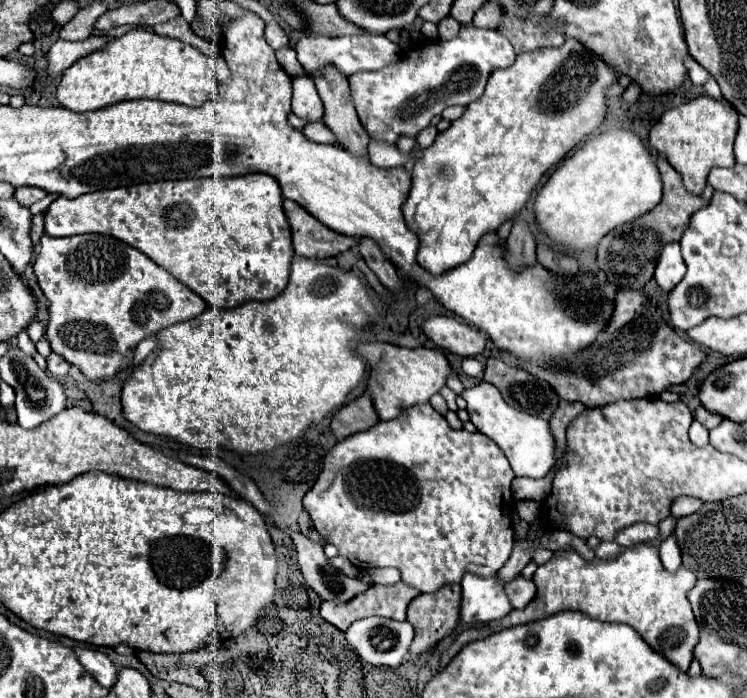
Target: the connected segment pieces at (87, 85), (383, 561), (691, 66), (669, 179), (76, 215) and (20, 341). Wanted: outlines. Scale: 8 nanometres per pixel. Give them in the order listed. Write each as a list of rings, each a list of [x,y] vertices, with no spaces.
[[[130,30],[128,34],[108,42],[104,48],[84,56],[82,60],[78,60],[76,64],[72,64],[64,76],[62,82],[58,86],[56,98],[58,102],[68,108],[68,110],[76,110],[76,112],[88,112],[88,110],[98,110],[122,100],[136,100],[136,98],[154,98],[154,100],[164,100],[164,102],[176,102],[176,104],[186,104],[186,106],[202,106],[204,102],[208,102],[210,98],[214,98],[218,88],[214,70],[206,64],[206,56],[192,48],[186,42],[180,42],[176,38],[166,38],[166,36],[158,36],[154,32],[148,30]]]
[[[414,404],[406,410],[402,410],[402,414],[396,420],[388,420],[388,422],[380,420],[370,430],[352,434],[352,436],[344,438],[342,442],[338,442],[326,454],[322,474],[318,476],[316,484],[304,494],[302,504],[304,504],[304,510],[310,514],[314,528],[324,536],[324,540],[328,544],[334,544],[338,548],[340,556],[346,556],[354,566],[360,566],[360,568],[392,566],[392,568],[400,570],[402,582],[418,588],[420,592],[436,592],[438,588],[442,588],[446,584],[460,582],[466,572],[476,574],[476,576],[492,576],[506,564],[506,560],[510,558],[510,552],[514,548],[514,530],[512,530],[512,522],[510,522],[510,512],[514,508],[514,500],[512,500],[512,492],[510,492],[512,478],[514,478],[514,472],[512,472],[504,452],[488,436],[484,436],[480,432],[466,432],[464,428],[454,430],[446,422],[446,418],[440,416],[430,404]]]
[[[686,56],[684,63],[688,68],[688,76],[694,85],[704,85],[710,76],[708,71],[698,64],[691,56]]]
[[[658,156],[656,166],[658,166],[658,172],[660,172],[660,180],[662,180],[662,200],[660,200],[660,204],[656,208],[652,208],[648,214],[644,214],[642,218],[614,228],[598,244],[598,252],[596,252],[598,268],[602,272],[606,272],[608,280],[618,290],[624,290],[624,288],[626,290],[640,290],[640,288],[644,288],[644,284],[654,274],[656,260],[658,260],[662,248],[668,242],[678,242],[682,238],[684,230],[688,228],[688,220],[690,220],[692,212],[704,208],[710,202],[712,192],[714,192],[710,186],[706,186],[702,194],[694,196],[684,188],[680,174],[666,162],[666,158]]]
[[[244,174],[244,176],[234,176],[234,178],[204,178],[204,180],[164,180],[164,182],[152,182],[152,184],[122,186],[122,188],[114,188],[114,190],[100,190],[100,192],[84,194],[84,196],[78,196],[72,200],[60,196],[50,204],[50,208],[44,214],[44,230],[50,236],[74,236],[74,234],[88,234],[88,232],[114,236],[114,238],[134,246],[136,250],[144,252],[150,260],[154,260],[158,266],[162,266],[174,278],[178,278],[182,284],[186,284],[190,290],[194,290],[200,298],[204,298],[212,308],[236,308],[248,300],[272,300],[286,288],[288,276],[290,276],[290,262],[294,256],[290,224],[288,224],[288,218],[282,208],[280,186],[268,174]]]
[[[26,330],[21,331],[17,336],[17,344],[27,356],[33,358],[36,348],[34,343],[31,341]]]

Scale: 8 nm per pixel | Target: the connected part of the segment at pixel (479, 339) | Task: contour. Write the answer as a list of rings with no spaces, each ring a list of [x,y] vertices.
[[[432,316],[422,322],[422,332],[444,350],[450,350],[452,354],[458,354],[462,358],[466,356],[478,356],[482,354],[486,346],[486,334],[458,318],[450,316]]]

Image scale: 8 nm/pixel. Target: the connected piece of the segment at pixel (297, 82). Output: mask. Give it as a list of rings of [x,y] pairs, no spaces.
[[[300,76],[292,80],[292,112],[298,118],[304,118],[306,122],[320,122],[324,116],[322,100],[316,92],[314,80],[310,76]]]

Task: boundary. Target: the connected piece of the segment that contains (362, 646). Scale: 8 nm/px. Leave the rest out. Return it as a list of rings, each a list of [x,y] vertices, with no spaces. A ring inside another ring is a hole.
[[[370,616],[370,618],[362,618],[356,620],[346,632],[346,642],[348,646],[368,664],[372,666],[400,666],[410,644],[414,638],[414,628],[408,622],[396,622],[390,618],[382,618],[382,616]]]

